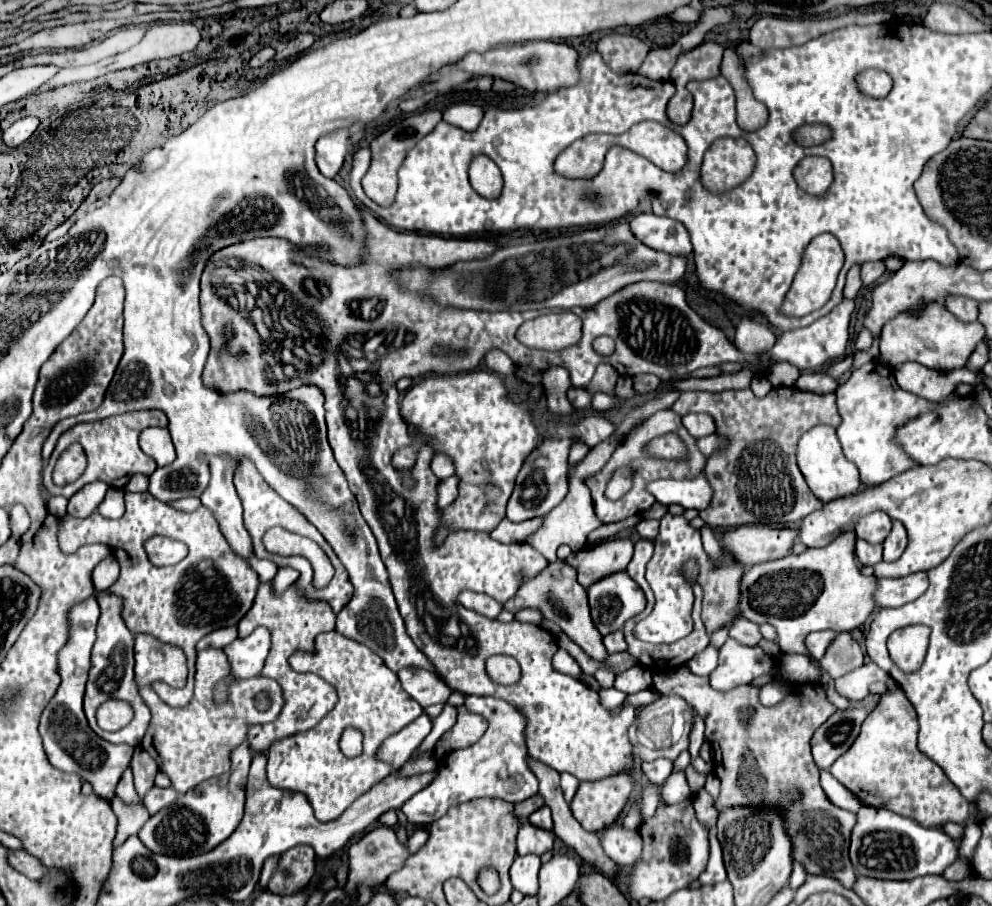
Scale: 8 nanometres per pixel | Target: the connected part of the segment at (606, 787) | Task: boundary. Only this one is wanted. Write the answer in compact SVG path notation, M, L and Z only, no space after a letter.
M630 773L614 775L602 781L580 783L570 809L586 831L602 831L616 823L630 799L630 793Z

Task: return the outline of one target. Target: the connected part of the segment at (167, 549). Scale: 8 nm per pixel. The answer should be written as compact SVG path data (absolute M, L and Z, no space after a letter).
M156 535L146 541L146 553L155 566L173 565L186 555L186 545L182 541Z

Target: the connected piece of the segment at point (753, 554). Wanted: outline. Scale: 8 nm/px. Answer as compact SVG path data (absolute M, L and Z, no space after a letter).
M744 525L724 533L724 547L742 565L756 565L774 559L782 559L792 553L792 545L798 539L798 529L772 529L762 525Z

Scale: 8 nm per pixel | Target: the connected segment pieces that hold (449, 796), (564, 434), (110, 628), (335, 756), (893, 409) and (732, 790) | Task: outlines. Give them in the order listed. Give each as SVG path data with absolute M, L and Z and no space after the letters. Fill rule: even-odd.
M466 697L464 705L472 713L480 713L488 719L488 731L472 747L454 751L444 757L438 763L438 777L402 805L402 811L412 825L430 825L432 821L444 817L450 807L478 797L498 797L510 803L520 803L538 793L538 779L526 765L526 723L518 709L494 697Z
M590 415L590 417L586 417L578 423L566 423L566 421L548 423L548 439L544 439L542 445L536 447L528 455L528 459L524 461L524 465L520 469L514 493L508 501L506 517L514 523L520 523L520 521L526 521L526 519L542 517L550 509L554 509L562 501L562 497L566 497L566 487L568 487L566 485L566 473L568 473L568 459L566 457L568 457L570 445L574 441L584 441L590 447L594 447L600 441L608 439L616 429L618 429L618 425L610 423L608 419L604 419L600 415Z
M98 591L98 605L100 605L100 621L98 621L98 639L92 649L92 667L86 683L86 693L84 693L84 713L88 717L88 723L92 731L96 731L102 739L110 743L128 743L128 745L140 745L148 723L150 723L150 709L142 701L136 681L134 681L134 633L126 627L122 619L122 597L110 593L110 591ZM106 699L124 699L134 707L134 719L120 731L108 733L96 725L96 709L102 705Z
M338 631L318 635L314 651L296 651L290 657L290 667L294 671L312 671L332 683L338 689L338 703L314 729L270 747L268 765L276 765L276 771L268 771L268 779L272 787L306 793L316 819L322 823L334 821L362 793L392 773L388 765L376 759L376 749L386 737L414 721L422 707L402 689L396 673L386 669L372 649L342 637ZM346 727L358 729L364 737L364 751L354 759L348 759L338 745Z
M870 361L870 363L862 365L860 369L856 369L850 375L850 379L842 387L838 387L836 397L838 397L838 411L842 417L842 423L836 427L836 435L842 443L844 455L852 463L858 465L860 479L866 487L880 485L880 483L900 475L902 471L908 471L918 465L894 441L894 433L902 423L916 419L924 413L936 411L938 403L926 401L918 395L898 389L892 369L888 365L882 365L880 361Z
M678 667L662 673L652 673L654 689L662 695L680 695L688 705L696 709L696 713L706 723L706 737L712 743L714 751L720 751L720 765L714 765L714 775L720 779L720 795L714 801L714 807L718 811L724 811L728 807L770 807L780 811L784 819L786 833L792 841L792 861L800 863L808 875L826 875L832 879L842 881L846 889L852 889L856 881L854 867L848 859L848 845L850 845L850 831L854 827L856 815L850 811L838 809L828 801L824 795L818 777L820 771L814 765L814 759L810 755L810 739L814 731L832 715L832 705L822 697L814 687L808 685L786 685L786 697L774 705L764 707L758 699L760 687L758 685L738 685L730 691L716 691L710 687L708 677L694 675L688 667Z

